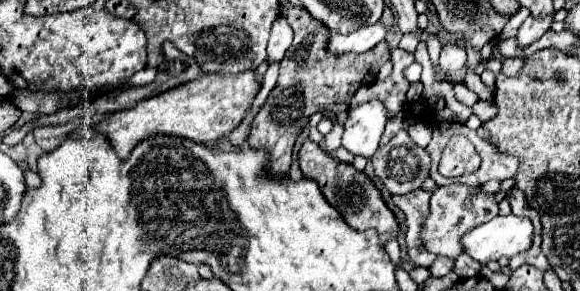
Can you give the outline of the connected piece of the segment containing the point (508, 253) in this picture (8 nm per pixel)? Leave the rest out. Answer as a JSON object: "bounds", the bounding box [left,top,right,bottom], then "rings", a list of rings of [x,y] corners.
{"bounds":[461,215,533,263],"rings":[[[497,215],[489,223],[475,227],[461,241],[463,241],[467,255],[471,255],[473,259],[481,263],[497,261],[501,257],[511,259],[531,249],[533,223],[529,217]]]}

